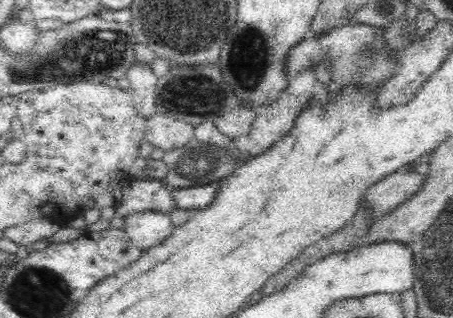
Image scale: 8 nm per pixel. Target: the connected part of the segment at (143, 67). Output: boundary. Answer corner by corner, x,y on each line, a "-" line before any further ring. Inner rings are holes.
135,61
125,76
130,82
135,110
147,119
156,113
155,91
158,81
150,65

